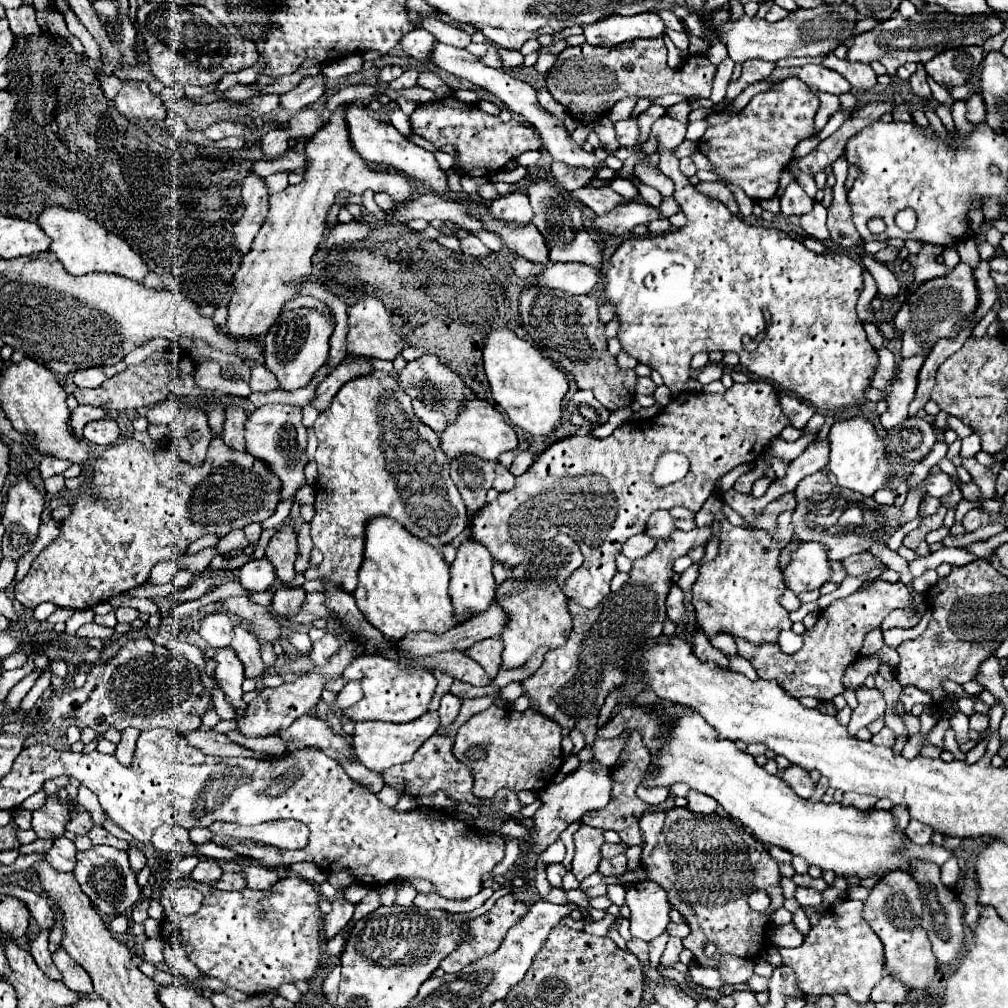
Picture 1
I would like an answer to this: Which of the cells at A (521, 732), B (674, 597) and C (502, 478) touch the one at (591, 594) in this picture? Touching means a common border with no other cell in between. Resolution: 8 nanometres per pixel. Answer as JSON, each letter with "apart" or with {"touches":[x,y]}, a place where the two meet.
{"A":"apart","B":"apart","C":{"touches":[511,488]}}

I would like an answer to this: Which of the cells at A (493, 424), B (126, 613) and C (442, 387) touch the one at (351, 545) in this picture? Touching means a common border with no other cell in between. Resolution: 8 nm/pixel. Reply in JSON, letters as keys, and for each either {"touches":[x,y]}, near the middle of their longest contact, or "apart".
{"A":{"touches":[442,448]},"B":"apart","C":{"touches":[412,406]}}

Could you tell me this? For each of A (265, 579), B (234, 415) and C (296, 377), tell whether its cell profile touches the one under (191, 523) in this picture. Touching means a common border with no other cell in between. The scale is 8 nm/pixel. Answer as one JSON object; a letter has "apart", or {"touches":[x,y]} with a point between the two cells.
{"A":"apart","B":{"touches":[231,448]},"C":"apart"}

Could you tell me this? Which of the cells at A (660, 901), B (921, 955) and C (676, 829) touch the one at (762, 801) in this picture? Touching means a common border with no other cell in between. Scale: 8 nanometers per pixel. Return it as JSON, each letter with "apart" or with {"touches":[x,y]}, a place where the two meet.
{"A":"apart","B":{"touches":[891,872]},"C":{"touches":[748,830]}}

